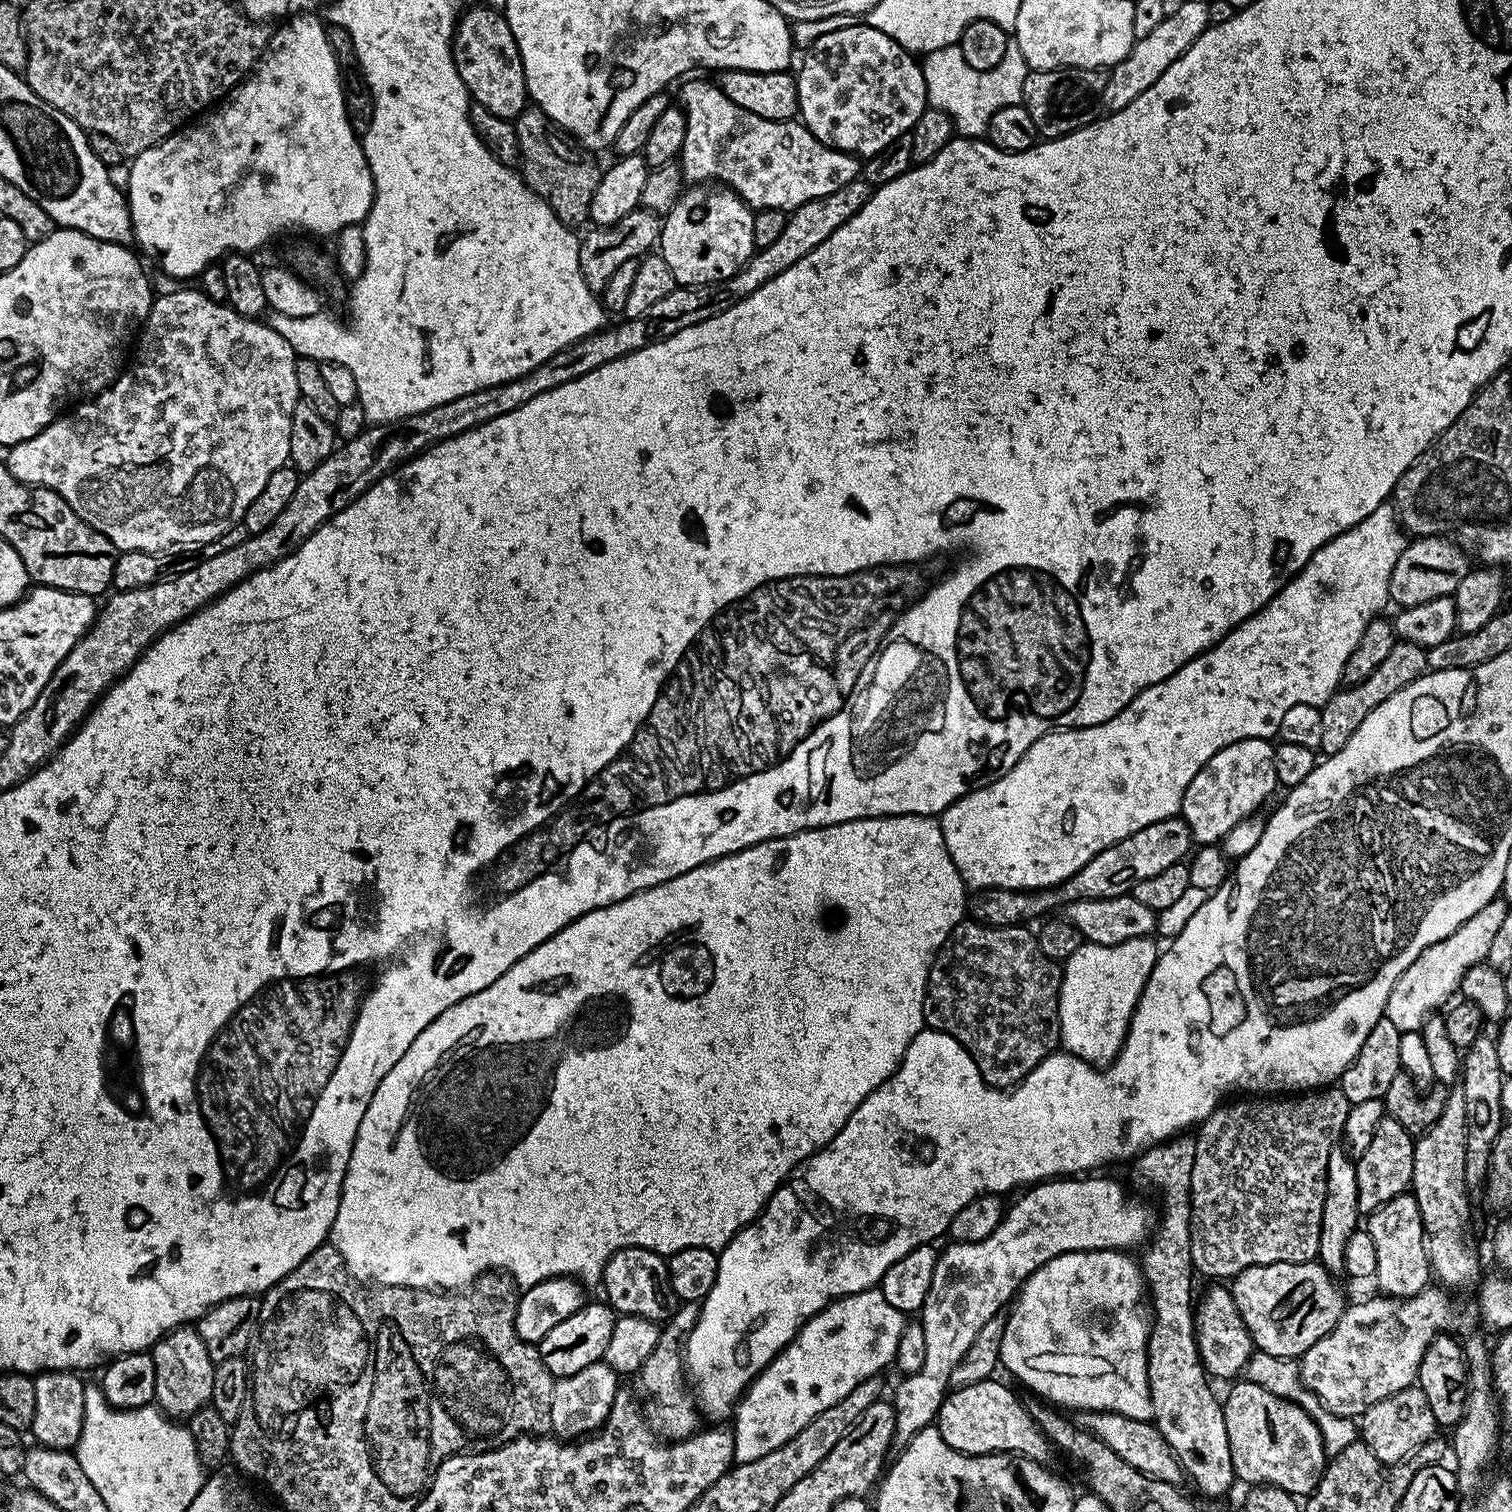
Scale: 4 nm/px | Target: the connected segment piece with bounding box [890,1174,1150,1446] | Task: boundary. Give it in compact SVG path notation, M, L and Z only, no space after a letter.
M1092 1174L1087 1178L1053 1178L1045 1180L1041 1183L1031 1185L1023 1194L1015 1197L1016 1205L1007 1209L1006 1215L1001 1220L1000 1225L994 1230L994 1234L990 1234L990 1238L986 1238L982 1242L966 1242L965 1244L949 1243L949 1248L945 1252L941 1251L936 1258L934 1266L934 1282L930 1282L930 1294L926 1294L926 1302L924 1307L918 1313L918 1319L924 1326L926 1334L926 1362L922 1362L922 1370L918 1370L914 1374L904 1376L901 1384L896 1388L896 1397L891 1397L890 1403L896 1407L896 1439L897 1445L903 1446L911 1440L912 1435L921 1432L924 1428L929 1427L935 1421L940 1407L944 1401L946 1393L949 1391L948 1379L954 1370L954 1366L958 1362L962 1362L962 1354L966 1354L966 1350L970 1350L970 1342L974 1342L974 1338L978 1338L978 1330L982 1330L982 1326L986 1326L986 1322L990 1322L992 1316L1001 1315L1004 1303L1007 1305L1019 1293L1021 1284L1032 1275L1036 1269L1041 1268L1046 1262L1050 1262L1056 1256L1060 1256L1064 1252L1097 1252L1100 1248L1110 1248L1113 1250L1132 1250L1135 1244L1143 1245L1150 1236L1150 1224L1148 1228L1148 1212L1136 1200L1124 1196L1124 1188L1116 1180L1107 1180L1104 1176L1096 1176L1100 1174Z

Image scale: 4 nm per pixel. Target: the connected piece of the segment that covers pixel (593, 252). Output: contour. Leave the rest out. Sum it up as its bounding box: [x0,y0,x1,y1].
[578,208,661,294]

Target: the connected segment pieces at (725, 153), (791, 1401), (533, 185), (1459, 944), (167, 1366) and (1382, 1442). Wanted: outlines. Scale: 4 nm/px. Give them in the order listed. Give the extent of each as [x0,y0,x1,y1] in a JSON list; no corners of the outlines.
[[678,79,861,214],[731,1288,906,1464],[514,106,602,230],[1384,899,1509,1034],[150,1326,216,1422],[1358,1386,1438,1466]]

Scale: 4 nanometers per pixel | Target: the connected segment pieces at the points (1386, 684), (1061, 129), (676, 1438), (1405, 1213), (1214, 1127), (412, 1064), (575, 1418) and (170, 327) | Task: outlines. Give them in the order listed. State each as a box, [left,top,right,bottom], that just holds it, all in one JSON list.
[[1319,639,1429,756],[1022,68,1108,140],[636,1302,700,1443],[1366,1194,1430,1298],[1190,1086,1349,1278],[330,816,966,1290],[550,1362,620,1442],[6,287,301,552]]

